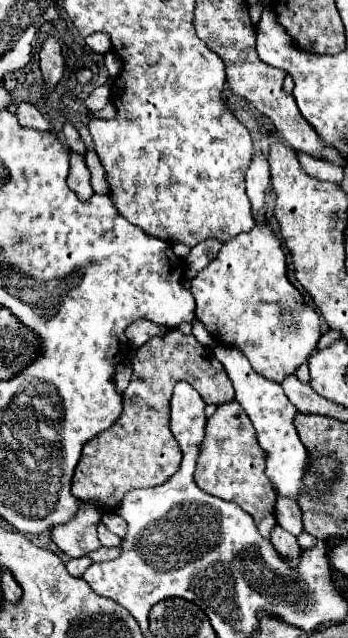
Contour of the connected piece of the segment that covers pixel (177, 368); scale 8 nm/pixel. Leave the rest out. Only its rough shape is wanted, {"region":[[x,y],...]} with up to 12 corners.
{"region":[[179,330],[135,350],[123,412],[81,450],[71,492],[115,512],[181,464],[169,400],[233,386]]}

